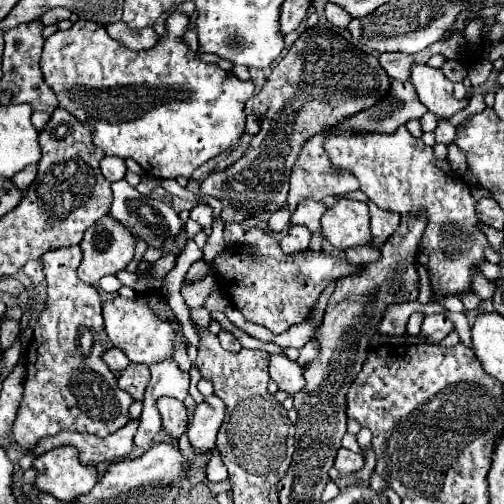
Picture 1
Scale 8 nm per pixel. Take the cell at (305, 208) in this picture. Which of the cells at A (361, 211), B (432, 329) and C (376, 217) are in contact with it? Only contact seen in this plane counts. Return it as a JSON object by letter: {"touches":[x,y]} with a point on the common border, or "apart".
{"A":{"touches":[320,219]},"B":"apart","C":"apart"}

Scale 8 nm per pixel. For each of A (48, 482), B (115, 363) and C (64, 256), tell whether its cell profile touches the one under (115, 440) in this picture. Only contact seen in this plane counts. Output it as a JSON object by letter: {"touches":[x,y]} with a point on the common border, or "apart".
{"A":{"touches":[75,448]},"B":"apart","C":{"touches":[81,432]}}

